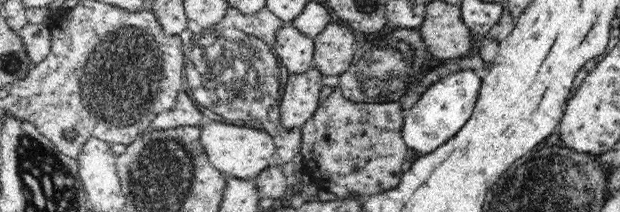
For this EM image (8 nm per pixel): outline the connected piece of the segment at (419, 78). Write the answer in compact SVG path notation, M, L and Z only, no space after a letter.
M397 28L374 34L357 34L356 52L350 67L340 74L340 89L351 102L399 103L412 109L419 96L443 78L443 62L427 52L419 28Z

